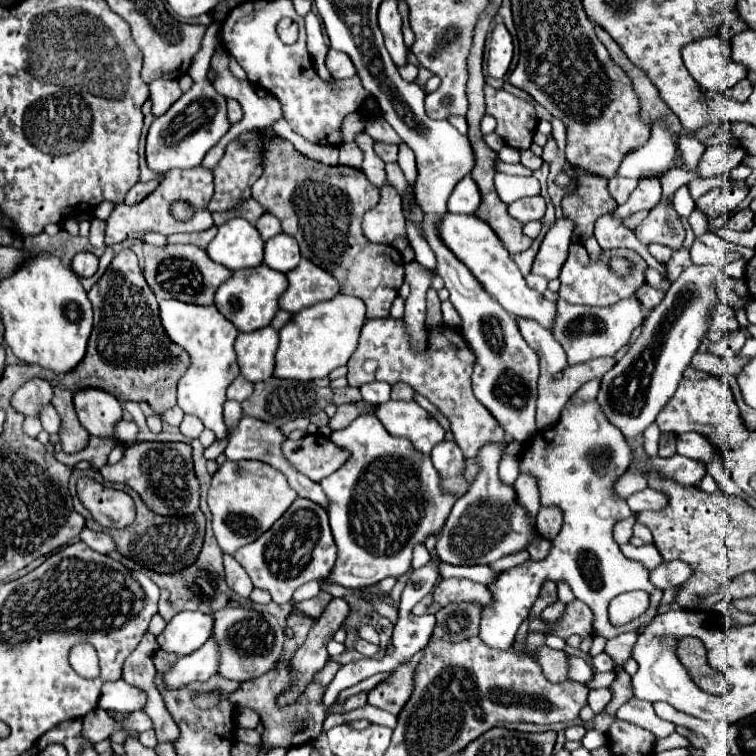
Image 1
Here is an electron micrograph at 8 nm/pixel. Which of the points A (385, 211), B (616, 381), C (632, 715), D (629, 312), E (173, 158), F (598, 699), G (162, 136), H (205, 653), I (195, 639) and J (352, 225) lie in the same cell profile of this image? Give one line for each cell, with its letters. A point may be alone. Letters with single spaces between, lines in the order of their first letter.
A
B
C
D
E G
F
H
I
J

